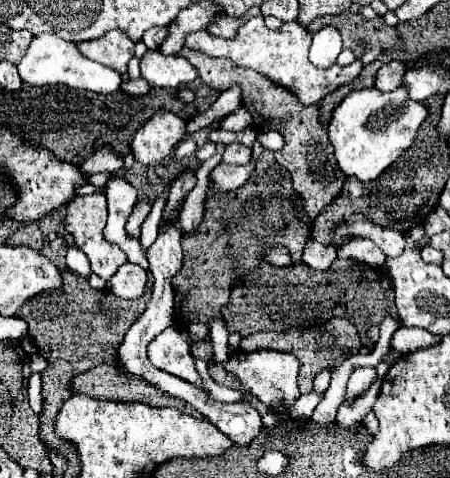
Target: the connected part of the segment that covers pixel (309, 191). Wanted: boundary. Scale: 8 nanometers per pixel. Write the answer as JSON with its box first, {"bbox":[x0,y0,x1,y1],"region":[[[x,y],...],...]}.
{"bbox":[178,48,346,222],"region":[[[190,48],[180,50],[178,56],[188,58],[194,64],[194,68],[198,68],[198,74],[204,80],[204,84],[208,84],[214,90],[222,92],[234,84],[240,86],[242,88],[242,106],[250,112],[254,130],[274,128],[284,134],[286,148],[276,152],[276,162],[290,172],[292,186],[298,192],[298,196],[302,198],[304,210],[306,210],[310,222],[314,222],[318,218],[318,214],[328,204],[332,204],[332,200],[342,192],[342,184],[346,180],[346,176],[340,172],[340,168],[334,160],[334,152],[332,152],[330,140],[326,136],[326,128],[318,120],[318,106],[300,104],[292,96],[292,92],[288,92],[286,88],[272,84],[272,80],[268,80],[266,76],[260,76],[254,70],[236,66],[228,58],[214,58],[204,52],[194,52]]]}

